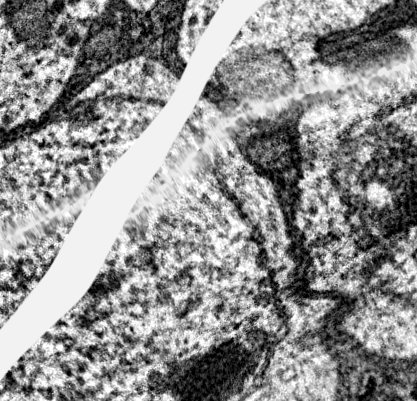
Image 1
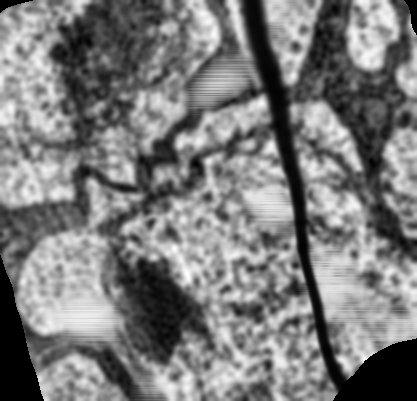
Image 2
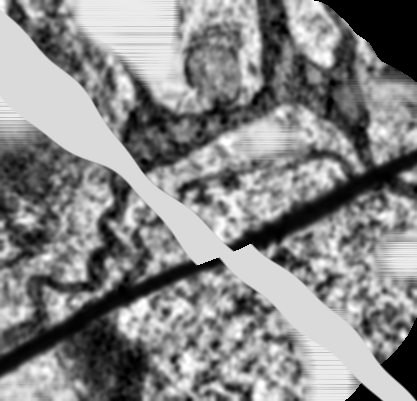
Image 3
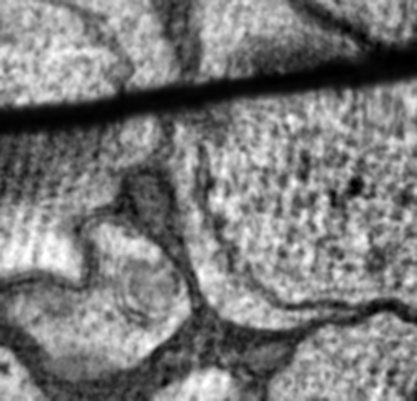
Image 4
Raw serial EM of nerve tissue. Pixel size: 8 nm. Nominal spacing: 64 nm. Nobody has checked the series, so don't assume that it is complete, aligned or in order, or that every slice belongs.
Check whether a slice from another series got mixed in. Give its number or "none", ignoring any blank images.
none

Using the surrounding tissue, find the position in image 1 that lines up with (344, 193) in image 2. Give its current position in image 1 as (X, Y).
(77, 122)

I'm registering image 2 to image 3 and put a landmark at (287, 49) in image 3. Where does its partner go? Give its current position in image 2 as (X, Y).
(341, 56)

